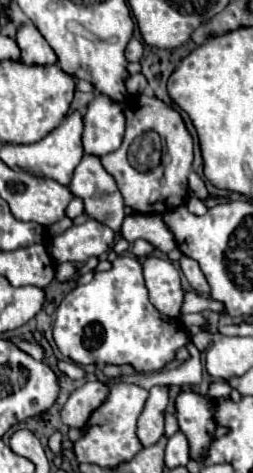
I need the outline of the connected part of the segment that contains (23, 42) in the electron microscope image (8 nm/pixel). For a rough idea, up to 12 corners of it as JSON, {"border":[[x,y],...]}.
{"border":[[32,23],[16,43],[26,65],[54,65],[56,53]]}

